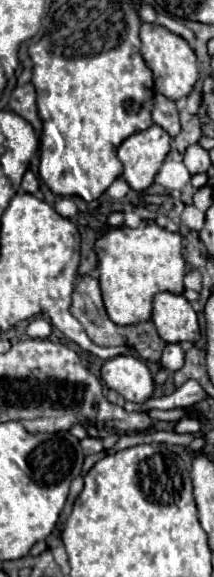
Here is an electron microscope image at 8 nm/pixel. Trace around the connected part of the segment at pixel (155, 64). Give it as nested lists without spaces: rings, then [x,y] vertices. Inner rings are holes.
[[[142,24],[140,40],[142,40],[142,56],[148,64],[148,68],[154,72],[154,90],[158,94],[164,94],[170,100],[188,96],[198,80],[196,54],[188,46],[188,42],[182,36],[166,30],[164,26],[158,26],[158,24]]]

